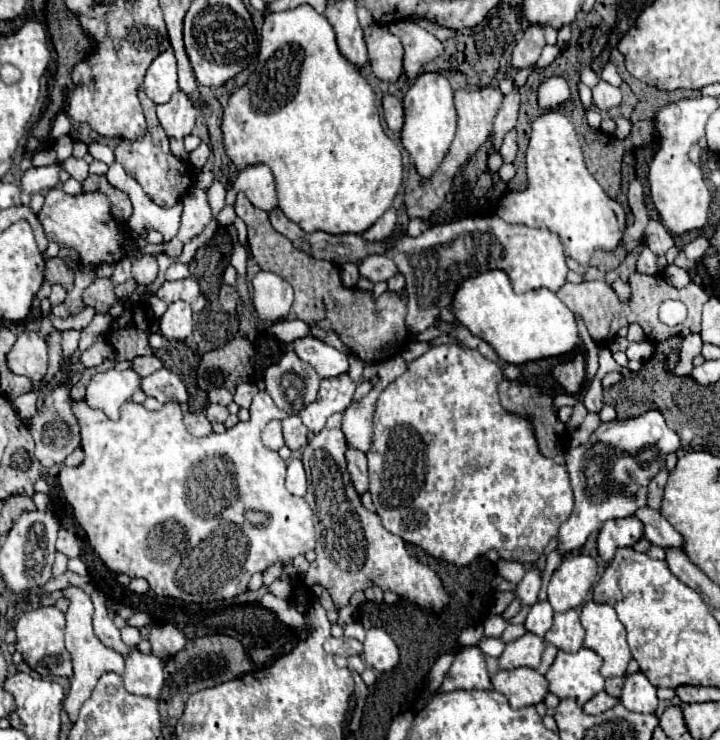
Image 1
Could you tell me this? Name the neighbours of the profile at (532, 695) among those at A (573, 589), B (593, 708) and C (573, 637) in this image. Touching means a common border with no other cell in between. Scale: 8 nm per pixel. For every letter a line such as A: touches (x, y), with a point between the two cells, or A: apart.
A: apart
B: apart
C: apart

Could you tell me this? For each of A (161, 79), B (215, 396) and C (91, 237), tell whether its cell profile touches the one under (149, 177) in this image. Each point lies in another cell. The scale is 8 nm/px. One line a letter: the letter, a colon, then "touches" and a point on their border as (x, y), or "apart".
A: touches (148, 96)
B: apart
C: apart

